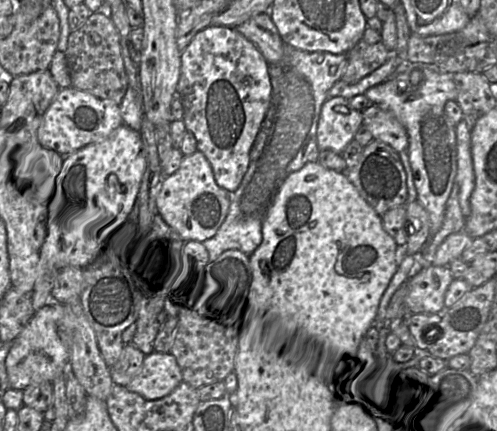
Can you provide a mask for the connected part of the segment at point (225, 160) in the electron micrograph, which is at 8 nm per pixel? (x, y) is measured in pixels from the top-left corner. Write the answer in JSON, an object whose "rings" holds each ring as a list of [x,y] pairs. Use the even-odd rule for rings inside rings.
{"rings":[[[210,25],[199,31],[181,53],[181,70],[177,85],[177,97],[180,98],[183,104],[183,121],[185,123],[186,130],[194,135],[197,142],[197,150],[203,153],[209,161],[216,183],[220,188],[228,192],[228,194],[231,194],[239,187],[248,169],[250,163],[250,150],[266,116],[266,112],[271,101],[271,83],[268,68],[269,63],[264,58],[263,54],[258,50],[254,43],[237,31],[235,27]]]}

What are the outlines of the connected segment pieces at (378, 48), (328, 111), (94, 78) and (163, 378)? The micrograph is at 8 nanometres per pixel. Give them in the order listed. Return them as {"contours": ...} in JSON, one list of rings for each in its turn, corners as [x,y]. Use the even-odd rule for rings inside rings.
{"contours":[[[[361,40],[346,55],[348,64],[341,80],[347,84],[356,84],[382,66],[389,58],[390,51],[381,41],[368,45]]],[[[330,97],[322,105],[317,125],[317,145],[321,150],[341,154],[362,125],[362,111],[352,109],[343,97]]],[[[105,6],[101,11],[92,13],[80,29],[70,33],[64,55],[71,88],[102,101],[120,105],[128,89],[128,77],[124,68],[119,34]]],[[[154,351],[145,356],[140,372],[126,388],[155,400],[169,395],[182,381],[176,357],[171,352]]]]}

